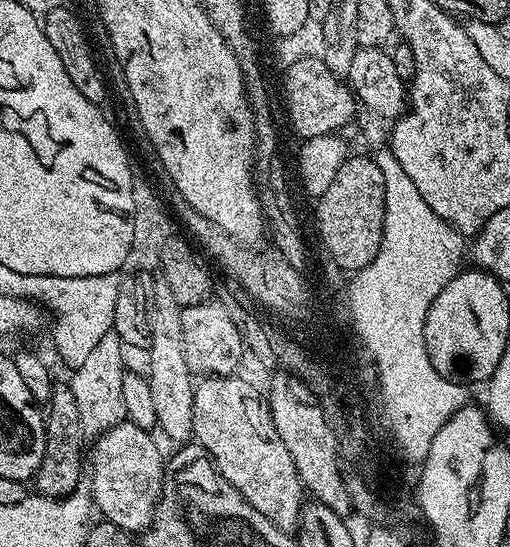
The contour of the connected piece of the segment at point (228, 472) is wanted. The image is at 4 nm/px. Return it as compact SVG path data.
M207 376L194 385L191 430L197 443L207 451L215 469L257 510L284 530L298 529L305 503L305 489L293 458L273 426L267 401L247 380L233 376Z

